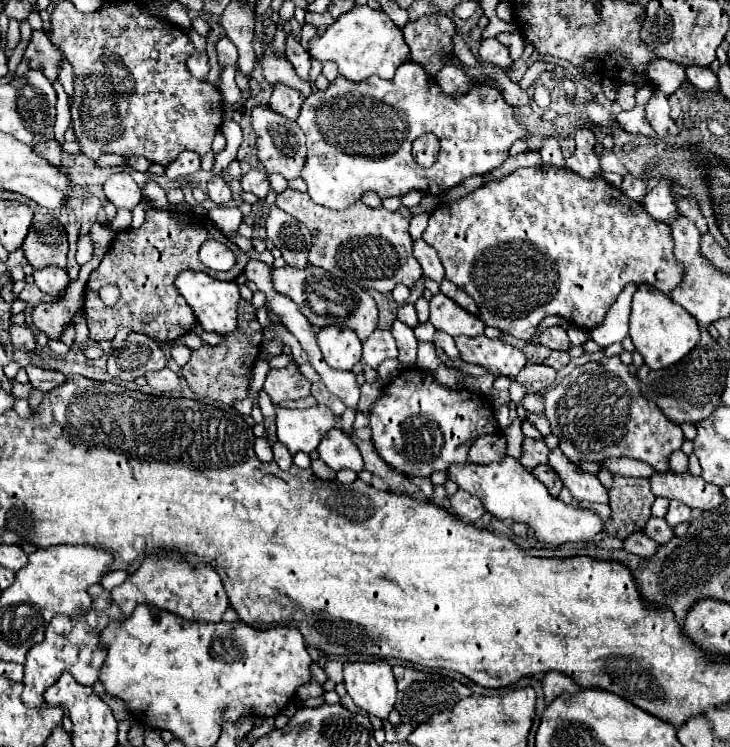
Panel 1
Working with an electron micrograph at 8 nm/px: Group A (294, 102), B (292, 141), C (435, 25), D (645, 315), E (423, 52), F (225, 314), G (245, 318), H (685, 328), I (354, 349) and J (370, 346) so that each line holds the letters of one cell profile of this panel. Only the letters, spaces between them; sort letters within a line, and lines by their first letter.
A
B
C E
D H
F
G
I
J

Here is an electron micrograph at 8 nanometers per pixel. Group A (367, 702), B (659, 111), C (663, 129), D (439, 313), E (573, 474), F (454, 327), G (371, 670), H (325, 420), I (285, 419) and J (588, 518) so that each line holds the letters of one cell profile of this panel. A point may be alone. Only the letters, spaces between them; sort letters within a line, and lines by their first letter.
A G
B C
D F
E
H I
J

